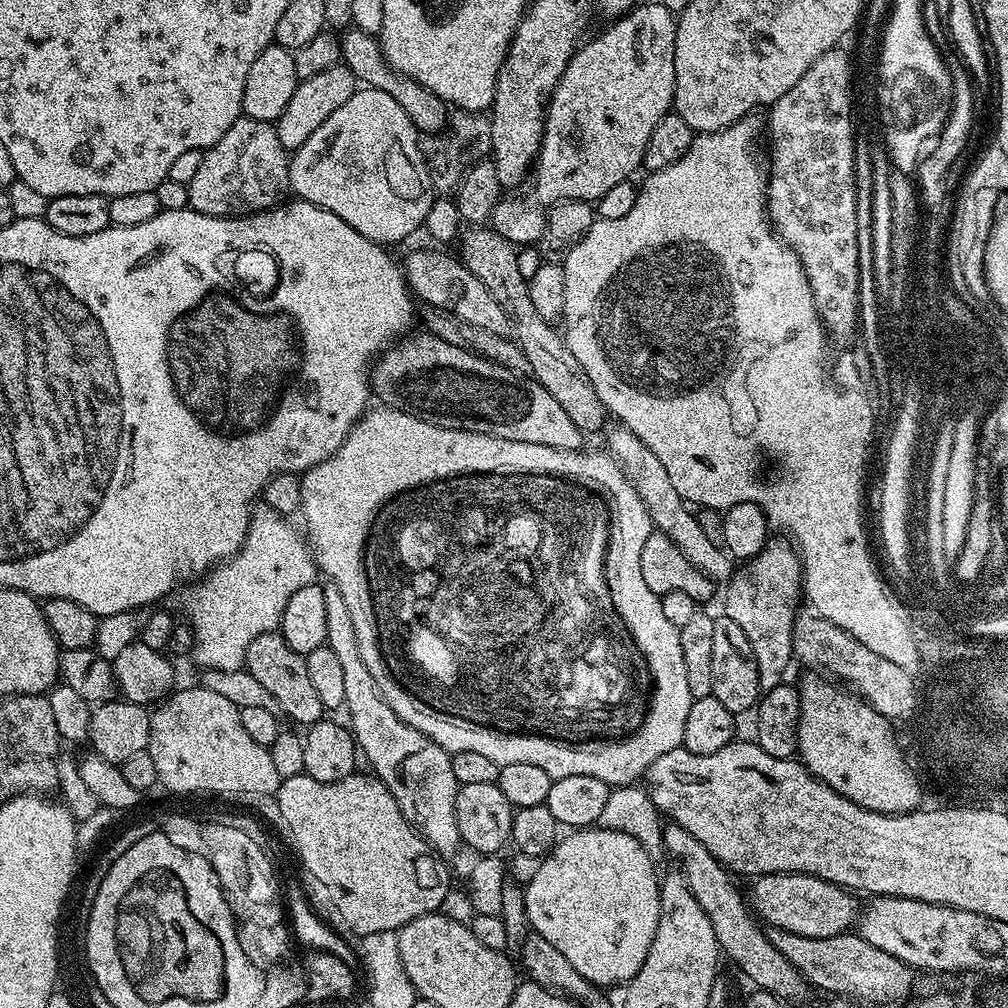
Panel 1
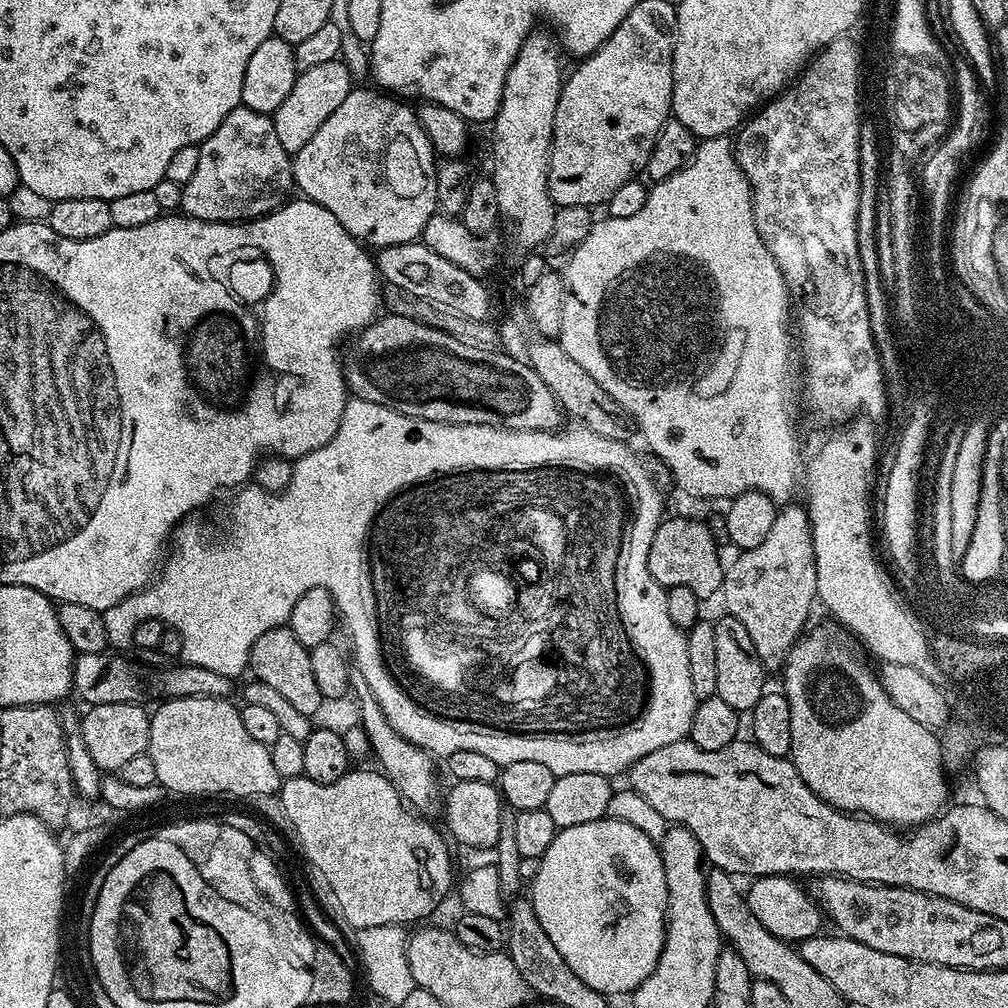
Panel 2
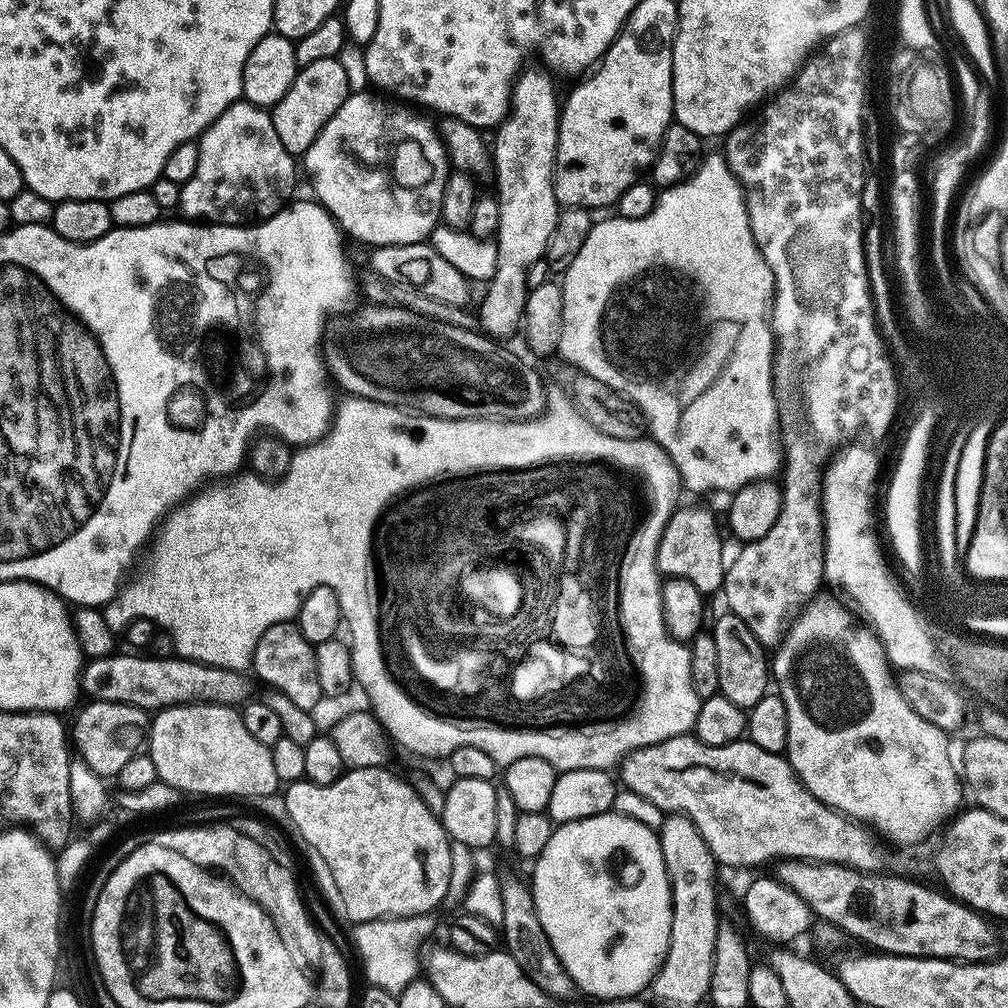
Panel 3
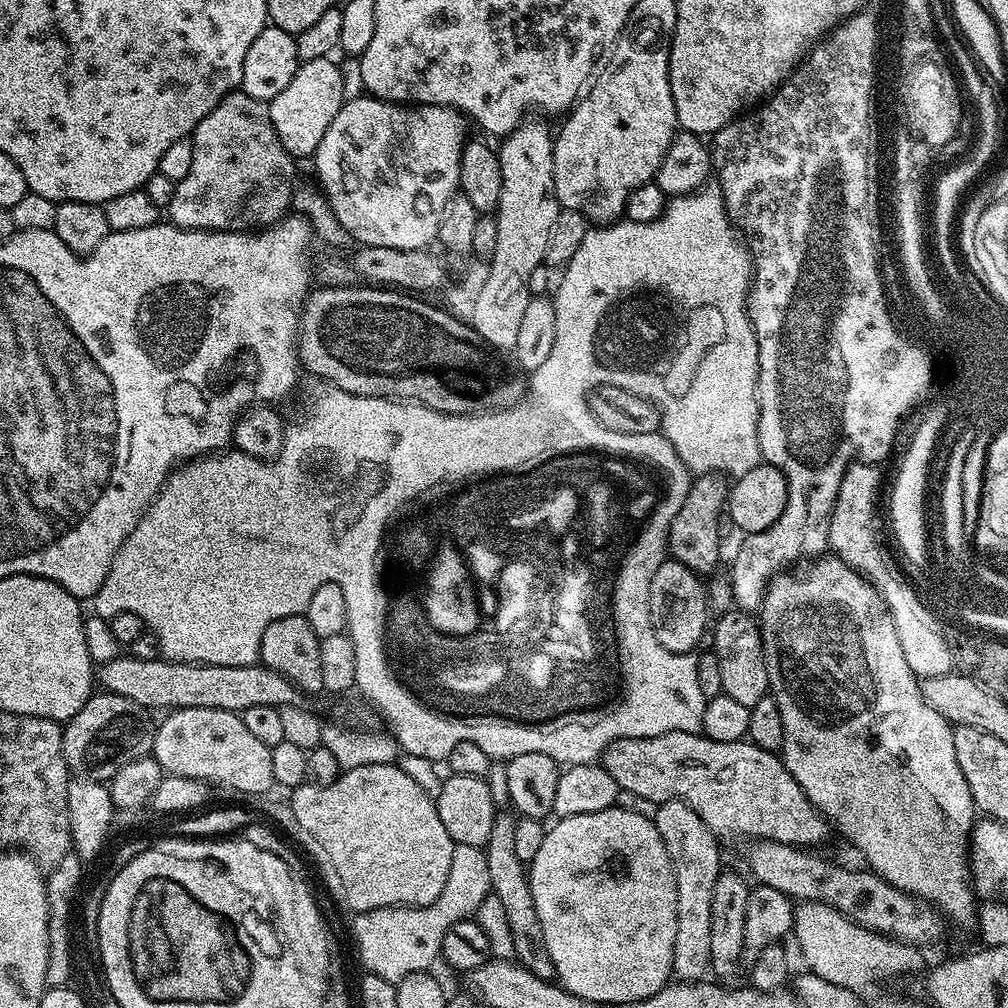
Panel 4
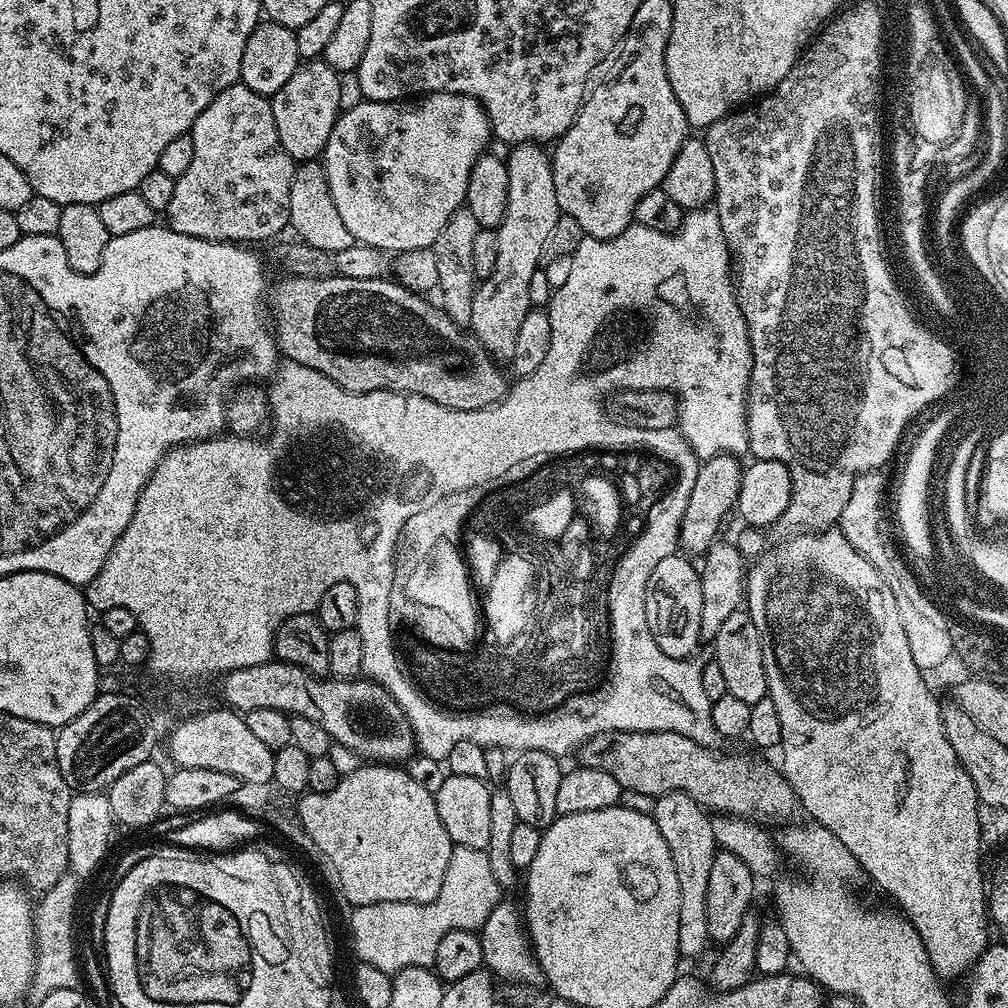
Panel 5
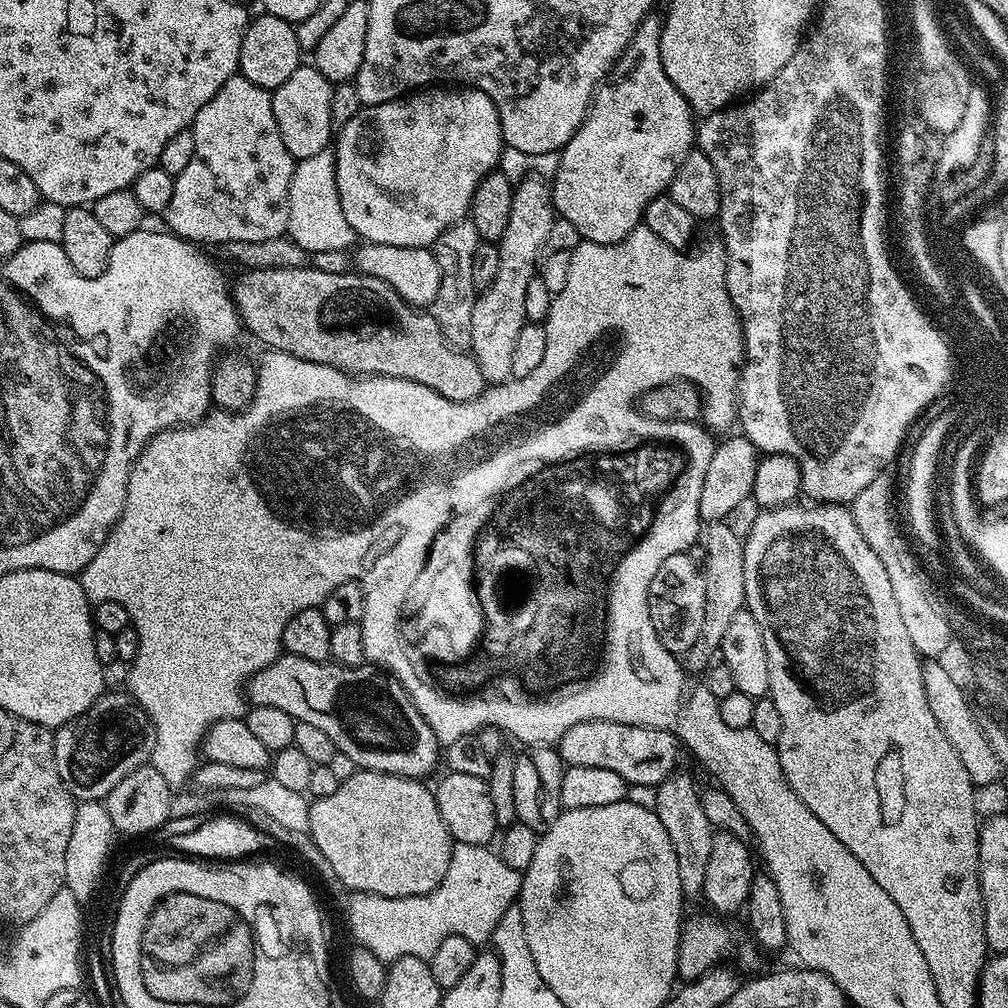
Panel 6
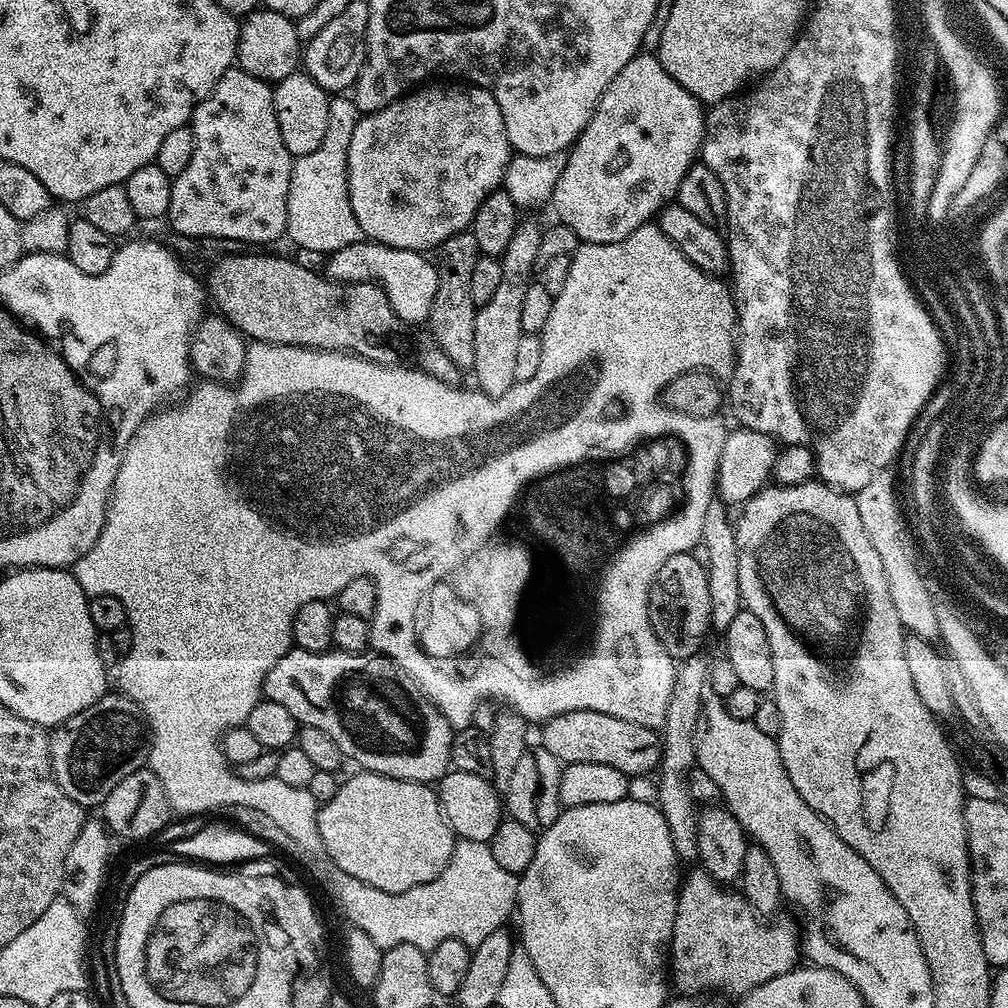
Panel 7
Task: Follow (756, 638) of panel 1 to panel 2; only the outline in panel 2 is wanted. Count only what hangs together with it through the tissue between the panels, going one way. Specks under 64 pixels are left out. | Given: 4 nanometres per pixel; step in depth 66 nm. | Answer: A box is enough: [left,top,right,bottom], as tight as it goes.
[722,502,817,670]

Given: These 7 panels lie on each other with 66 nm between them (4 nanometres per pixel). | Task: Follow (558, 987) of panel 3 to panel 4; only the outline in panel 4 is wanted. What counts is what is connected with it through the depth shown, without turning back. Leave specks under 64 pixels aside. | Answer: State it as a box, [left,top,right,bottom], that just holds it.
[483,811,556,980]

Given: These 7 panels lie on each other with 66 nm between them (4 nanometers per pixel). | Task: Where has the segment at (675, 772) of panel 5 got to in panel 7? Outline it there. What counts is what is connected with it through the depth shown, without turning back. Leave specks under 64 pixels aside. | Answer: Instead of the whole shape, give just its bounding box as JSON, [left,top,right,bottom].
[542,708,662,777]

